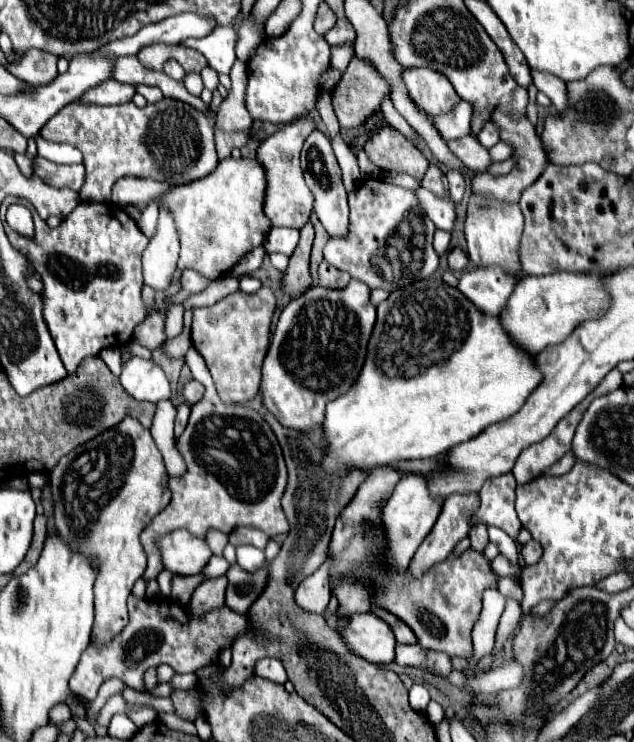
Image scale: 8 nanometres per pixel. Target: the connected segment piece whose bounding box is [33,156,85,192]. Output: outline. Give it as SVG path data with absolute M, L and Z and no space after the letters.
M37 156L33 170L35 170L35 174L41 174L41 178L45 178L45 182L49 182L53 186L69 186L75 192L79 192L85 184L85 166L83 164L59 166L59 164L53 164L53 162Z

